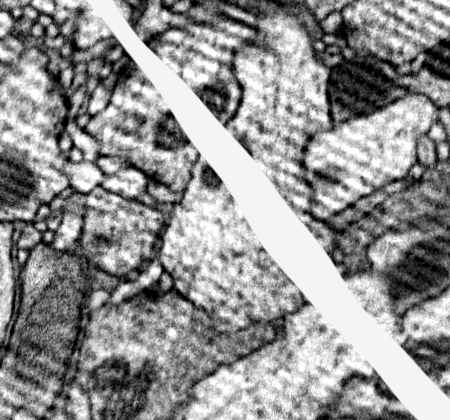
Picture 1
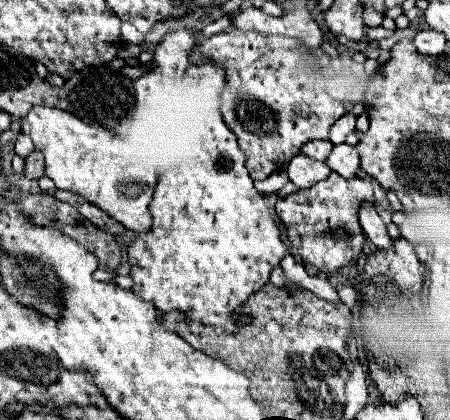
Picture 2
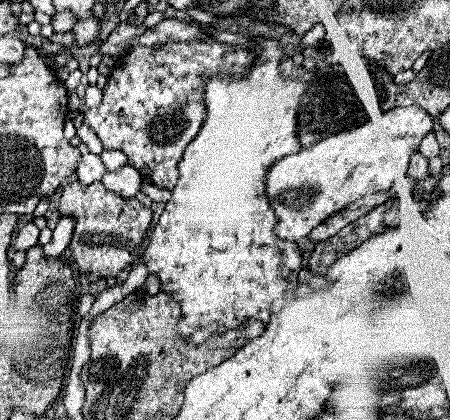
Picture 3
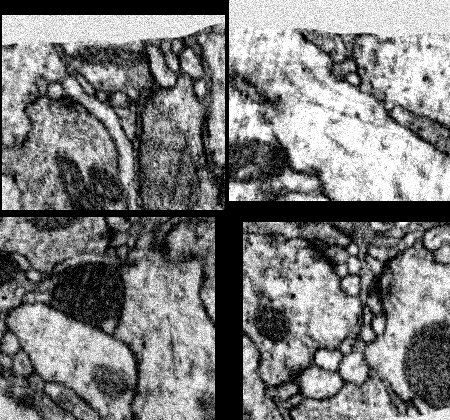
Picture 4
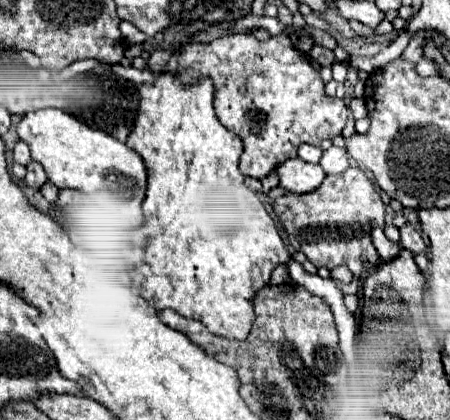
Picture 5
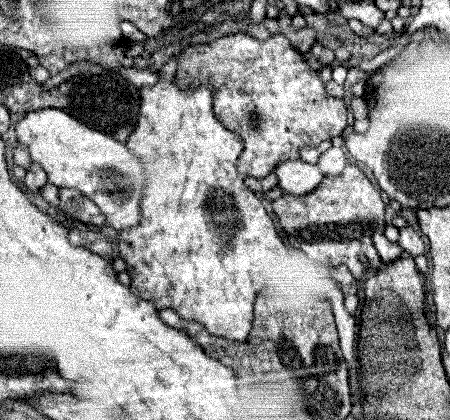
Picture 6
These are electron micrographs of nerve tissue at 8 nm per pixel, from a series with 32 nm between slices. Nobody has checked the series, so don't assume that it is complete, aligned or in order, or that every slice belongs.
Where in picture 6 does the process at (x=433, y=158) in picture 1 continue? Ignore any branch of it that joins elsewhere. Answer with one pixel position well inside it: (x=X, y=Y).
(x=36, y=179)

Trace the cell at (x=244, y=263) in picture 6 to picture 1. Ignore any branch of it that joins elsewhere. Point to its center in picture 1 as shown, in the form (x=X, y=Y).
(x=223, y=254)

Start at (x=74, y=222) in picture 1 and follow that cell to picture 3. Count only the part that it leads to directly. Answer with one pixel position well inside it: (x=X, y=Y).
(x=62, y=234)

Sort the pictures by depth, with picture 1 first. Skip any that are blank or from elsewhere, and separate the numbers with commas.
1, 2, 3, 4, 5, 6

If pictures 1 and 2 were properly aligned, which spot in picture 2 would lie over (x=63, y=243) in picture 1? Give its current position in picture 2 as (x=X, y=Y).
(x=379, y=236)

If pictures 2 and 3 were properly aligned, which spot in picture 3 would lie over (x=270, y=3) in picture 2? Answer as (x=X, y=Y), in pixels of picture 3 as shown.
(x=153, y=13)

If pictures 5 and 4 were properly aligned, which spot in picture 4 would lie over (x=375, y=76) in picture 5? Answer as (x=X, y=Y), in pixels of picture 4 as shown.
(x=390, y=267)

